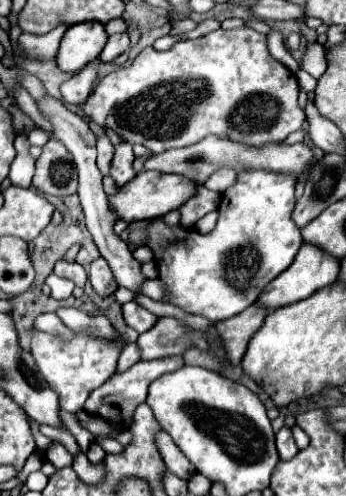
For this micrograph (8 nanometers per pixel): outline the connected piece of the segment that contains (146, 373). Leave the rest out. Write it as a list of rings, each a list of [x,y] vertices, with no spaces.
[[[176,355],[176,357],[164,357],[164,359],[150,359],[150,361],[138,361],[136,365],[132,365],[130,369],[126,369],[124,373],[114,373],[102,387],[98,387],[96,391],[90,393],[86,405],[84,405],[84,411],[90,413],[90,415],[96,415],[100,417],[102,421],[106,421],[112,429],[108,435],[100,435],[100,437],[112,437],[116,439],[122,431],[126,431],[130,425],[132,425],[132,415],[136,411],[136,407],[140,403],[146,401],[148,397],[148,387],[150,383],[164,375],[164,373],[170,373],[174,371],[176,367],[182,367],[182,357]]]

